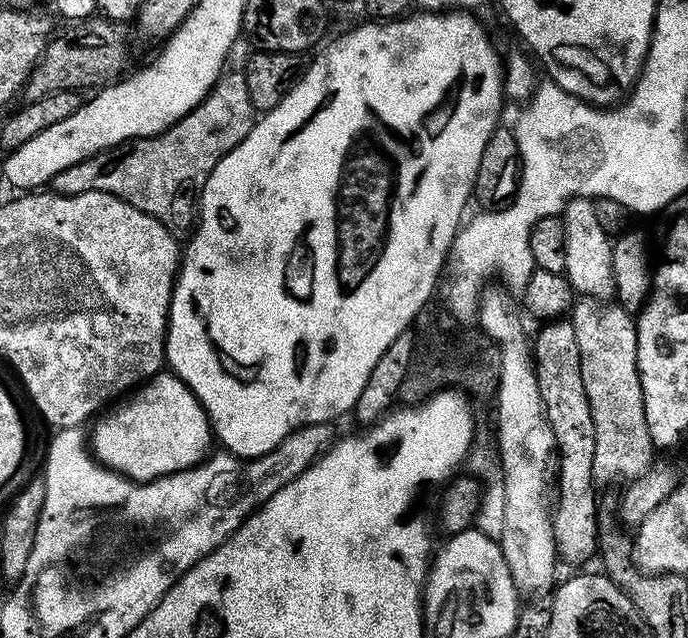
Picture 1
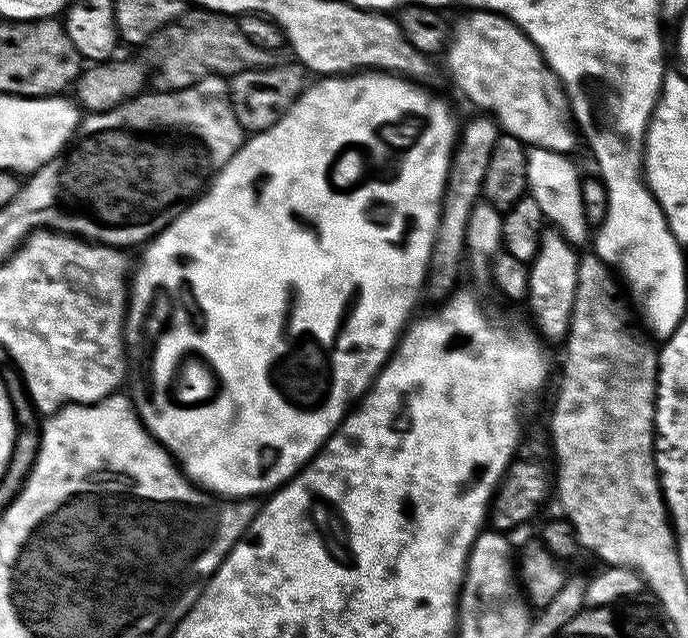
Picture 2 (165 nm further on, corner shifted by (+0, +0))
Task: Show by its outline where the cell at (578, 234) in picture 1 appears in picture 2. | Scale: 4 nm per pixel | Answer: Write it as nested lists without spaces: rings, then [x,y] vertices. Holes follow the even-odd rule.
[[[528,148],[528,165],[526,174],[528,175],[527,191],[536,199],[538,206],[542,206],[542,214],[545,221],[569,245],[589,243],[590,225],[584,207],[582,206],[582,176],[576,173],[574,165],[568,161],[569,157],[563,152],[551,152],[545,148]]]

